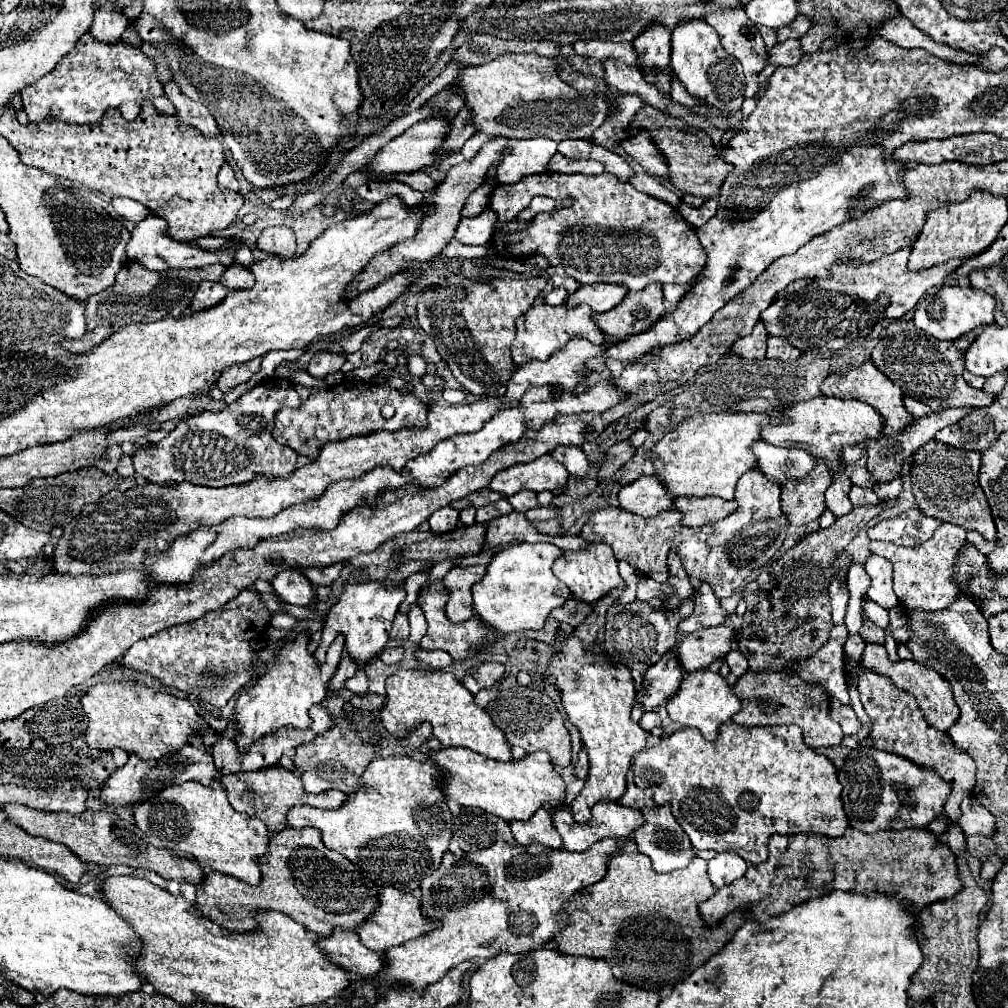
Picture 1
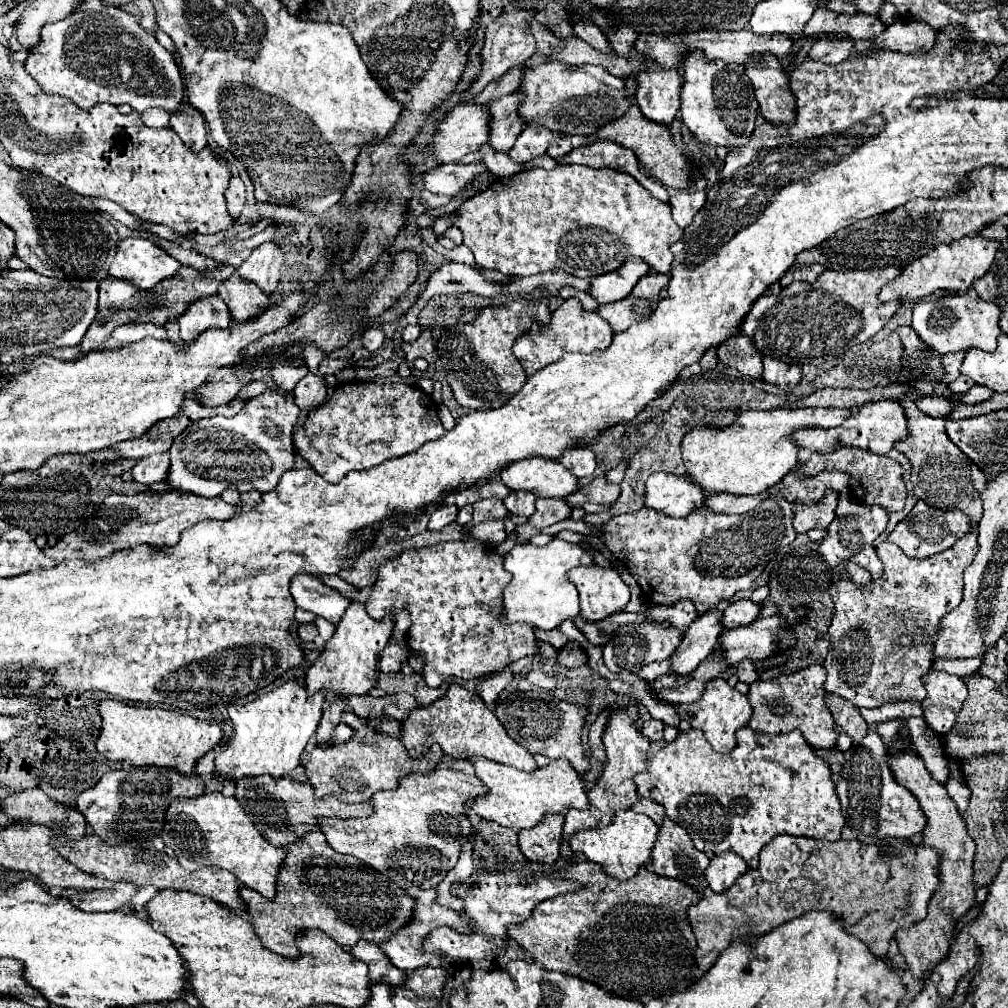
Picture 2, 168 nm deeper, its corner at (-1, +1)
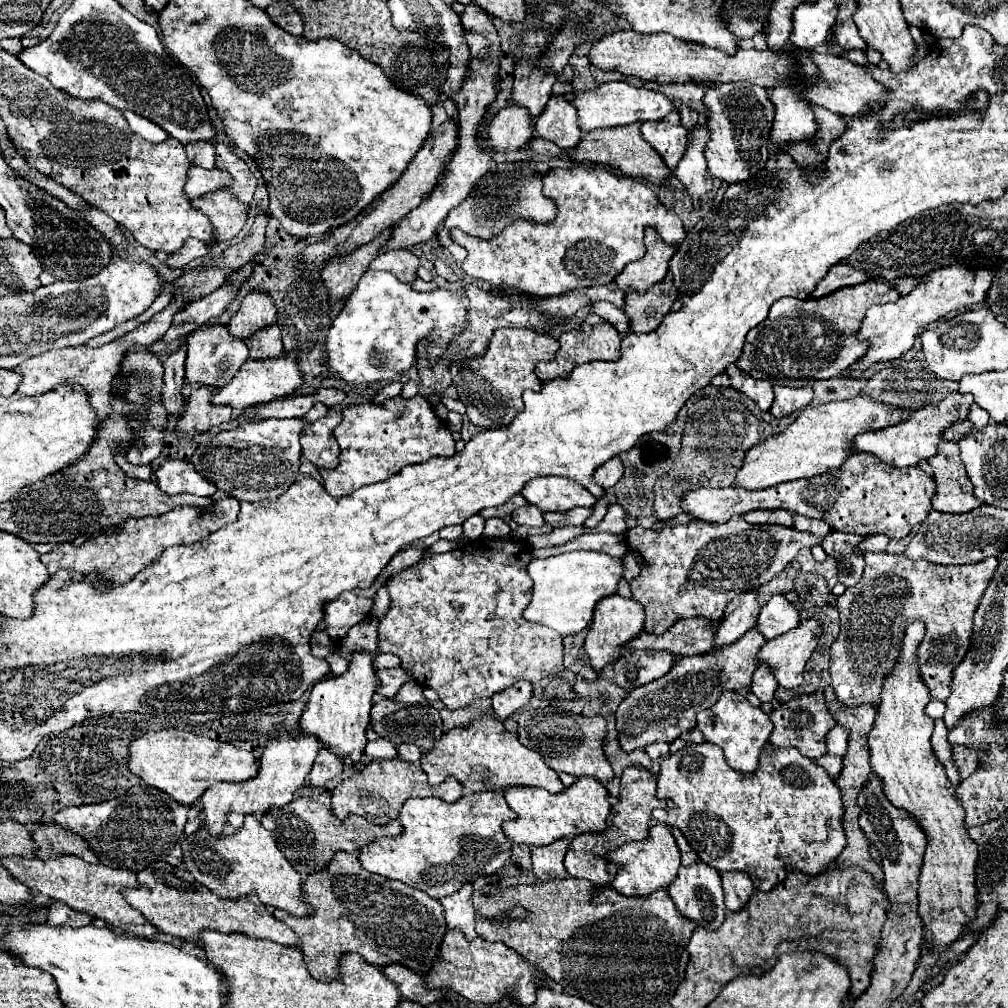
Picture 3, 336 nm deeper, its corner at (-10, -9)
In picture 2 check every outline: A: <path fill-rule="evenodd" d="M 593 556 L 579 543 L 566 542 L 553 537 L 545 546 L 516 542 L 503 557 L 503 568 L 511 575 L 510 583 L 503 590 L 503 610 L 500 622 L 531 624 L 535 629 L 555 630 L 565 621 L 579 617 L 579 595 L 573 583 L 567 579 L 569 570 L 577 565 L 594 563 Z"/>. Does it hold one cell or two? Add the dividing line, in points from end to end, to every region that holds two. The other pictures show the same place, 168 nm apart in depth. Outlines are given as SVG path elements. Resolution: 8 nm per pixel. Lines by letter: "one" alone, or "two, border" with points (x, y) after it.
A: one

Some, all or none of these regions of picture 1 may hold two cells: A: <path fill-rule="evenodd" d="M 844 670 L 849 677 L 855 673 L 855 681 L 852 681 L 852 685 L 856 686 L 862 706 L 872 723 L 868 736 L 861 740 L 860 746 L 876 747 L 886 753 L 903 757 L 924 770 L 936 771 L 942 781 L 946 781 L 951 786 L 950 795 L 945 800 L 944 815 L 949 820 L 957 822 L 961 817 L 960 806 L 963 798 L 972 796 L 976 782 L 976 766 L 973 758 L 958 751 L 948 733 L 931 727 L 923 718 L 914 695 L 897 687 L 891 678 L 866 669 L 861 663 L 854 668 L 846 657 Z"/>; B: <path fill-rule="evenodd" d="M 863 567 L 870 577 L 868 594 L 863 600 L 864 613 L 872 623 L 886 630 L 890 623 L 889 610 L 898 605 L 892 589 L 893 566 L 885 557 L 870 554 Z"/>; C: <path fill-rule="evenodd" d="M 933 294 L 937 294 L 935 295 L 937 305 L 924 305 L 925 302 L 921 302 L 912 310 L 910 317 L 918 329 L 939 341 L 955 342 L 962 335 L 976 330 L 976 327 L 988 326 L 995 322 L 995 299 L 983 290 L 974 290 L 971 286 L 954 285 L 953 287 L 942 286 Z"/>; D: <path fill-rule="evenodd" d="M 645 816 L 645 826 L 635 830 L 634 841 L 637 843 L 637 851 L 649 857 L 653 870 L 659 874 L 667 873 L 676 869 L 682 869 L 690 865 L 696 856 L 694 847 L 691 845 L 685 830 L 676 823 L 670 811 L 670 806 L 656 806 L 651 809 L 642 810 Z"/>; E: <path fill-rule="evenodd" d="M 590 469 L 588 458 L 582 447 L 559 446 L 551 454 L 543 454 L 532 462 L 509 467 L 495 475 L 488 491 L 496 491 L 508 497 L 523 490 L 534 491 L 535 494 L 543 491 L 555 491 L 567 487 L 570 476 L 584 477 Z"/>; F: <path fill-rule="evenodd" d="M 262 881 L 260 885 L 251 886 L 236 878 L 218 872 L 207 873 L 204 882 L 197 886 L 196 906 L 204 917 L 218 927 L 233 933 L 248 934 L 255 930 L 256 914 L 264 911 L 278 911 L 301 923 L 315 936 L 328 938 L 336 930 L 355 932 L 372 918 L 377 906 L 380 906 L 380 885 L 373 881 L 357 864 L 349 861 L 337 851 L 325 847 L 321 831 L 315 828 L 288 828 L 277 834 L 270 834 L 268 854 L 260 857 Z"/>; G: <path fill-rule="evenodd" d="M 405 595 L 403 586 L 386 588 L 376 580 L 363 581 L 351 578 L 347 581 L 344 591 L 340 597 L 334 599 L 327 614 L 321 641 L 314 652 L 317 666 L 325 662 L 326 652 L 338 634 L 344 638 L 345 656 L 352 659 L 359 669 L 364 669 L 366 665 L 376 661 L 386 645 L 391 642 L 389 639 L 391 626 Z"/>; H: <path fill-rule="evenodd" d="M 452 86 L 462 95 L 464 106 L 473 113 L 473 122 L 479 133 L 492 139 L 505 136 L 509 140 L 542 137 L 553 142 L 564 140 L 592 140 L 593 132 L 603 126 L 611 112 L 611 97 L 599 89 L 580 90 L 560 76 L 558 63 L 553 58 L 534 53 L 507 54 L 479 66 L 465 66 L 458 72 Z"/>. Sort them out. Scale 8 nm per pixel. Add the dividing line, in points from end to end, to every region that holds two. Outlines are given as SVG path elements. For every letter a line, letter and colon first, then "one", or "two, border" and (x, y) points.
A: one
B: two, border (867, 595), (874, 602), (888, 610)
C: one
D: one
E: two, border (550, 455), (561, 465), (570, 475)
F: one
G: one
H: one

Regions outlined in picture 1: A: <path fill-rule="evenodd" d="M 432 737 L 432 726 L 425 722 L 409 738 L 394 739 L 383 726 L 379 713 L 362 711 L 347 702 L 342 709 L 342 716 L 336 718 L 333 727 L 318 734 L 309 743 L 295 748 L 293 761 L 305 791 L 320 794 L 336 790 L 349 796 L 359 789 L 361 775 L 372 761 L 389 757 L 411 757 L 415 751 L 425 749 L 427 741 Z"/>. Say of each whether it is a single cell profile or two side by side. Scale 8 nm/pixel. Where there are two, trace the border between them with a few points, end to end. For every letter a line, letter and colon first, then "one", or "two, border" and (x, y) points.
A: one

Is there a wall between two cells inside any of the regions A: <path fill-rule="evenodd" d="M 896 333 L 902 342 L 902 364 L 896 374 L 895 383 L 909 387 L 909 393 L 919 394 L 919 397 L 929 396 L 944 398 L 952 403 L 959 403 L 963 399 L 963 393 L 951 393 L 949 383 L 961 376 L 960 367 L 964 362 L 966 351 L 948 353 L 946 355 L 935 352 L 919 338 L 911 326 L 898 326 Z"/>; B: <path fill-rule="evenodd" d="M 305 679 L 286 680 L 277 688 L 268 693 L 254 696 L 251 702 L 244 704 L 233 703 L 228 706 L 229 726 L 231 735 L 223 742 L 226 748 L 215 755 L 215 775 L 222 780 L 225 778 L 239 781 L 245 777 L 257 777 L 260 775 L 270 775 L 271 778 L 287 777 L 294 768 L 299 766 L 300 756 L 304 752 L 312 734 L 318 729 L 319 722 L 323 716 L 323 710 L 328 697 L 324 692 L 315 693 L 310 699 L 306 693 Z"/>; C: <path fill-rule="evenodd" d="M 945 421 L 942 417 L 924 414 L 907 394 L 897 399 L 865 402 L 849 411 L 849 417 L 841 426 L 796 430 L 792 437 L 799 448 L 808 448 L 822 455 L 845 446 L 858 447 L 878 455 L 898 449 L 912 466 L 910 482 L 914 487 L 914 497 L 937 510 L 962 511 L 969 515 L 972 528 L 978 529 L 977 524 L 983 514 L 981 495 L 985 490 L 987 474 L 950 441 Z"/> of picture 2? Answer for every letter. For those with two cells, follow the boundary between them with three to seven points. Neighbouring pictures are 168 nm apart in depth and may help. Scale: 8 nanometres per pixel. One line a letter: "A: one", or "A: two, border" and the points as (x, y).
A: two, border (942, 355), (941, 363), (945, 374), (941, 379), (948, 384)
B: one
C: two, border (897, 399), (904, 409), (906, 432), (903, 437), (900, 437), (892, 445), (893, 447)

